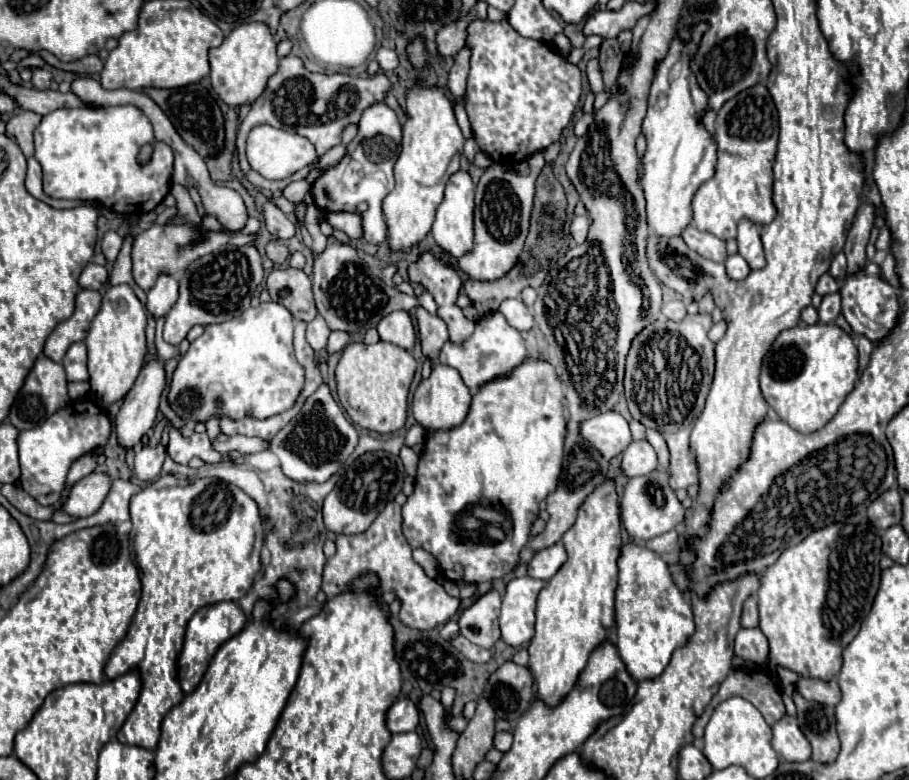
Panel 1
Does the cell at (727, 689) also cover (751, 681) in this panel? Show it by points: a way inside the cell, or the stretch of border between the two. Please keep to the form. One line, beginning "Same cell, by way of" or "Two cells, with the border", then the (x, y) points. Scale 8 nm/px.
Same cell, by way of (739, 682)

